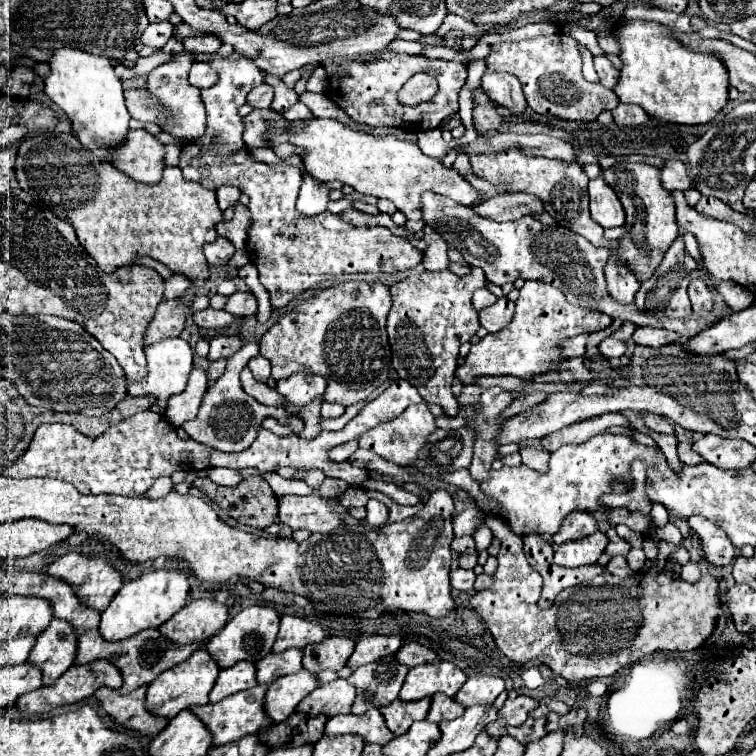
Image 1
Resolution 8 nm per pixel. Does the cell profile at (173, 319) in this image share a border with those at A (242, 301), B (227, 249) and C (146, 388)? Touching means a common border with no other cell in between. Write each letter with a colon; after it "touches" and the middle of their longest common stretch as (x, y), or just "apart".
A: apart
B: apart
C: touches (161, 341)

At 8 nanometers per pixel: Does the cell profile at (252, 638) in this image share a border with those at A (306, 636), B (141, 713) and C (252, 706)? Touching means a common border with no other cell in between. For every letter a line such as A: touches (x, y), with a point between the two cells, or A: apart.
A: touches (276, 635)
B: apart
C: apart

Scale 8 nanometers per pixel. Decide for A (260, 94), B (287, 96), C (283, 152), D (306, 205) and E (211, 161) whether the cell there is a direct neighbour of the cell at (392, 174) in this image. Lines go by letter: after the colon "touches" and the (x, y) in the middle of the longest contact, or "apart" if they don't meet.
A: touches (261, 108)
B: touches (275, 110)
C: touches (292, 143)
D: touches (314, 177)
E: touches (243, 132)

